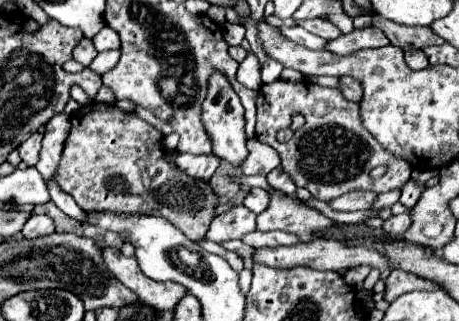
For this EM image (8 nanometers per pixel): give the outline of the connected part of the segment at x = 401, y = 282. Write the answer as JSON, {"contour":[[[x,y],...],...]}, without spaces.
{"contour":[[[394,269],[390,273],[390,277],[386,279],[386,289],[384,289],[384,299],[388,303],[392,303],[394,299],[398,299],[400,295],[408,293],[408,291],[434,291],[434,289],[440,289],[442,285],[440,283],[434,283],[434,281],[428,281],[428,279],[422,279],[414,273],[408,273],[408,271],[402,271],[402,269]]]}

